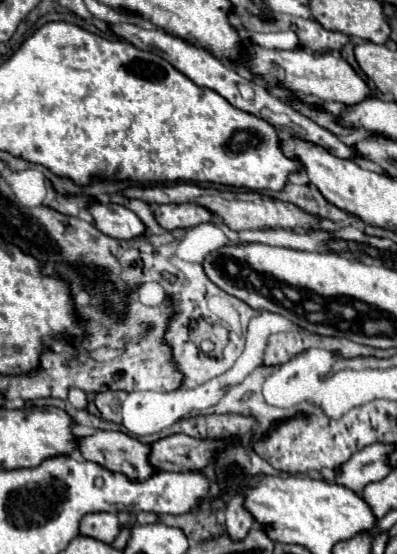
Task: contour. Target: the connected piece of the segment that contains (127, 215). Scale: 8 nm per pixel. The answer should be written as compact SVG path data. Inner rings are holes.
M92 204L88 212L94 216L94 226L100 228L100 232L104 232L106 236L132 240L132 236L140 236L140 232L144 232L144 224L140 224L140 218L124 206Z

